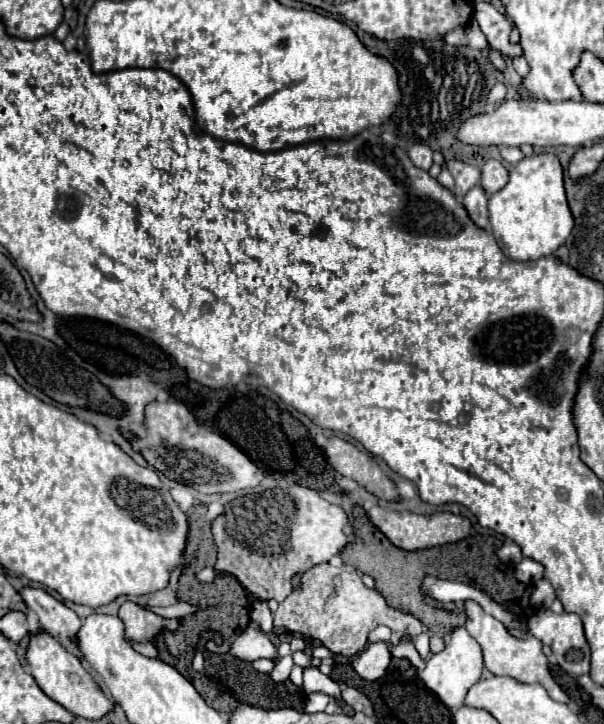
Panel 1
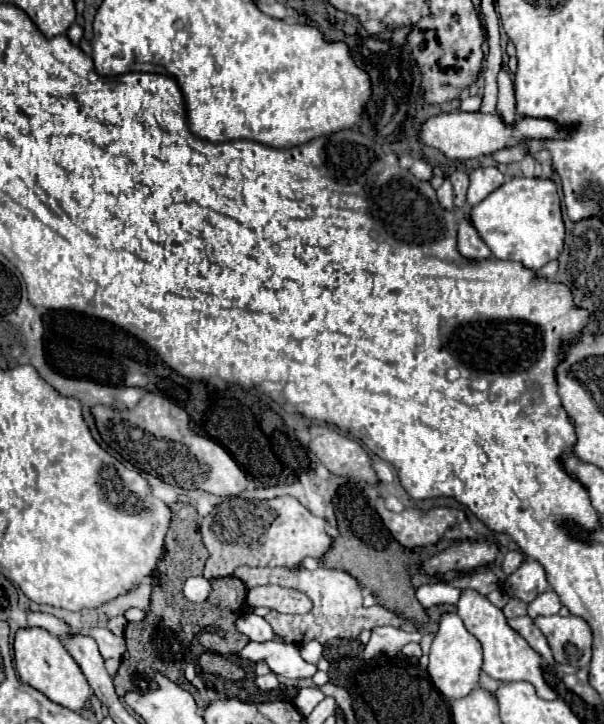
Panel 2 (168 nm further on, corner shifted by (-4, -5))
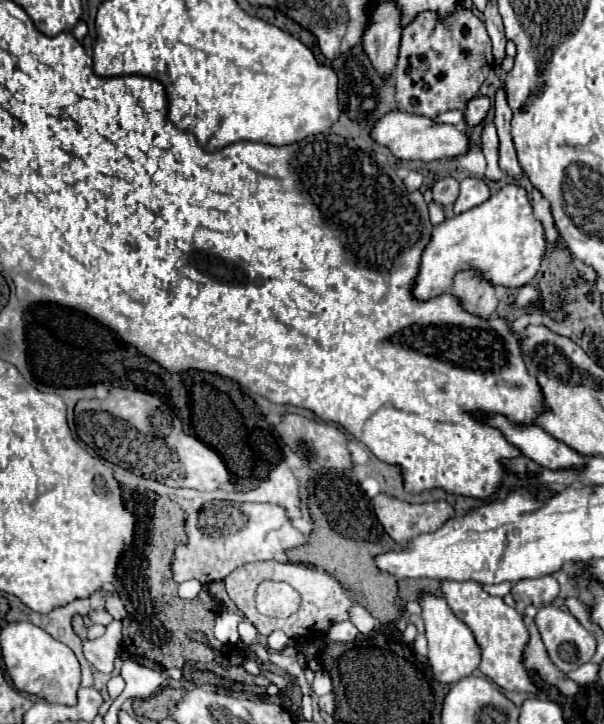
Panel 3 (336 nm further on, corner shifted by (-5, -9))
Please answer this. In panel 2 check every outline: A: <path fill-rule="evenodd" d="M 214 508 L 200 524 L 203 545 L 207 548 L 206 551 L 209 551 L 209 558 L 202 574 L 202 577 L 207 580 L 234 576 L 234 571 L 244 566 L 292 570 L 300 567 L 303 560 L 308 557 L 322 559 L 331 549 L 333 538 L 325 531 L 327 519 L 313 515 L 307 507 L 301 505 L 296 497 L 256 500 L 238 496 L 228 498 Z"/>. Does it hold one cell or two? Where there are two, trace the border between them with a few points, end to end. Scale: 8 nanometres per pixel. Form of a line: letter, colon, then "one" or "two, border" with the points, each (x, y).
A: one

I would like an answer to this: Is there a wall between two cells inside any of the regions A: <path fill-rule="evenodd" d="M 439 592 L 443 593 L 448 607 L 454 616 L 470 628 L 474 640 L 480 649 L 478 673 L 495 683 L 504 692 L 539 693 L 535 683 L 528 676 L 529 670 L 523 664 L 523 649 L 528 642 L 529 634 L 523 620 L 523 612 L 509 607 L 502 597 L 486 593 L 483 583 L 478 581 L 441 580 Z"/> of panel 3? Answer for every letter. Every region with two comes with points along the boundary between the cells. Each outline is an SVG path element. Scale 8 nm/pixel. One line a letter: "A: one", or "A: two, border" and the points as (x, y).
A: one

